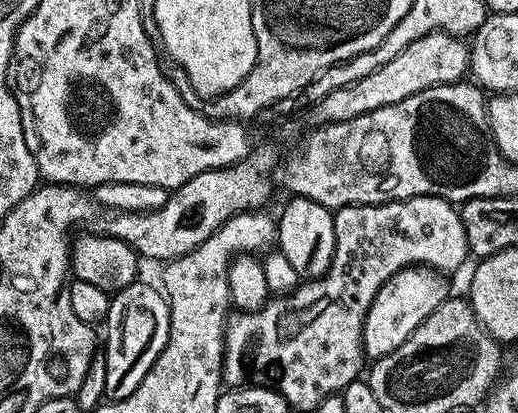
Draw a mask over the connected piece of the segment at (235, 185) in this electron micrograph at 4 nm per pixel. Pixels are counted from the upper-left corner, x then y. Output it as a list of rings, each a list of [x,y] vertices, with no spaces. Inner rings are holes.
[[[250,159],[243,160],[232,167],[226,169],[218,169],[212,172],[205,172],[204,175],[197,176],[196,179],[190,180],[178,190],[175,190],[169,197],[168,203],[160,211],[147,211],[144,213],[126,213],[116,209],[110,209],[106,205],[102,205],[94,198],[90,203],[90,211],[84,209],[82,217],[74,217],[72,221],[64,221],[64,211],[62,205],[56,205],[56,219],[48,221],[48,229],[52,233],[52,239],[56,239],[56,245],[67,245],[69,236],[67,233],[73,232],[76,228],[88,228],[88,231],[95,231],[97,234],[116,238],[132,246],[139,256],[152,259],[154,261],[162,261],[161,263],[169,263],[175,259],[179,259],[186,255],[191,255],[195,251],[205,246],[205,243],[219,232],[225,225],[233,222],[234,217],[256,211],[268,204],[274,195],[271,174],[265,170],[255,167]]]

